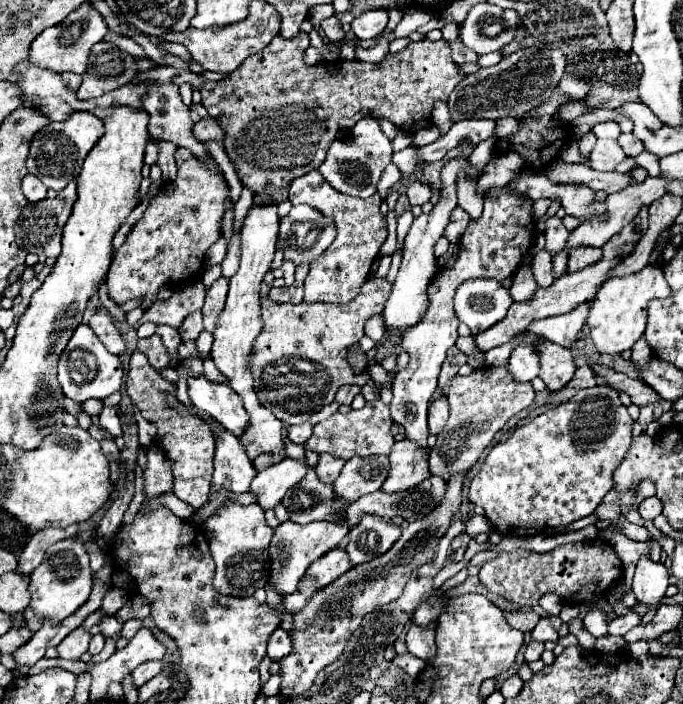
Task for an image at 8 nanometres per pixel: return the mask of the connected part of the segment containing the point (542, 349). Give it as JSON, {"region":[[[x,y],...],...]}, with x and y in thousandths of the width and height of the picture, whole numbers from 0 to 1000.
{"region":[[[761,470],[758,476],[753,476],[750,484],[755,490],[776,487],[785,493],[788,510],[791,510],[791,538],[799,544],[799,550],[805,555],[823,553],[840,536],[843,521],[837,516],[835,496],[826,496],[814,487],[805,487],[802,482],[796,482],[791,476],[779,476],[770,470]]]}

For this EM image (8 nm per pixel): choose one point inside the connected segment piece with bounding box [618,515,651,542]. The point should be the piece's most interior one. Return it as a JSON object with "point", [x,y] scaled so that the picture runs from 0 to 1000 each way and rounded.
{"point":[933,757]}

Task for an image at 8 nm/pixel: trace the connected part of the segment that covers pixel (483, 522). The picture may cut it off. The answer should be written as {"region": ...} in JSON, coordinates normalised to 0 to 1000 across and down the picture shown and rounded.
{"region":[[[694,732],[694,734],[688,734],[688,737],[682,740],[682,757],[685,757],[688,763],[694,763],[694,760],[700,760],[700,757],[717,757],[717,754],[720,754],[720,746],[717,746],[717,740],[714,740],[712,734]]]}

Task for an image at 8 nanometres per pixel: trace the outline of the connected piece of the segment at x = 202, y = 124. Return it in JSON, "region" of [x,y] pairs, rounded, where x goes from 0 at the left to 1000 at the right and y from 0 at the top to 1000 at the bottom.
{"region":[[[302,166],[302,169],[293,169],[287,178],[284,178],[284,195],[293,197],[293,200],[316,200],[322,206],[328,206],[328,186],[322,180],[322,175],[313,169],[313,166]]]}

